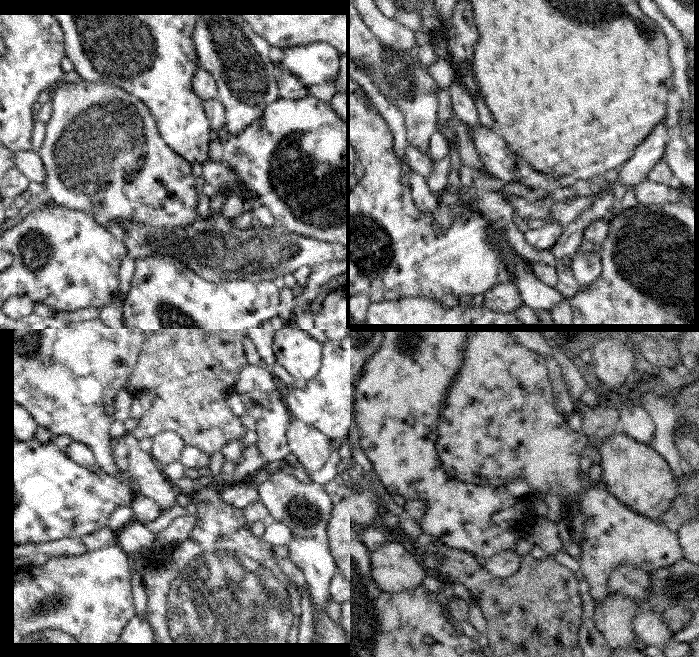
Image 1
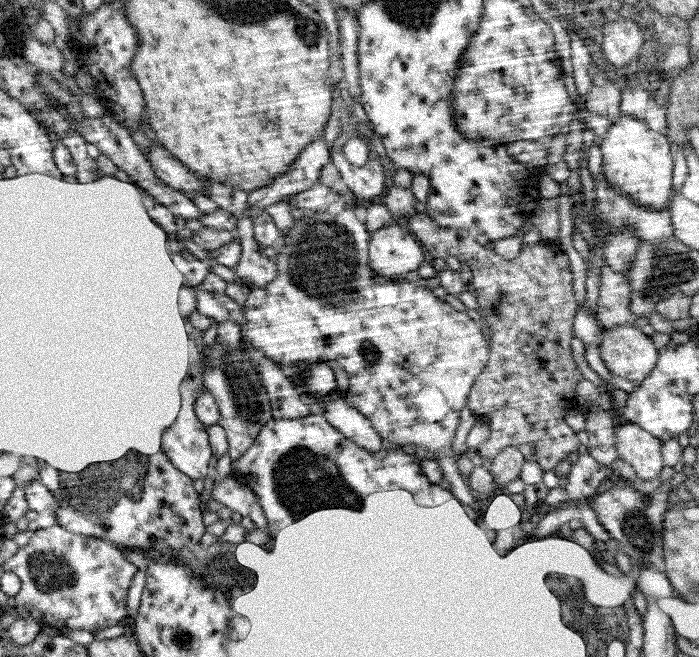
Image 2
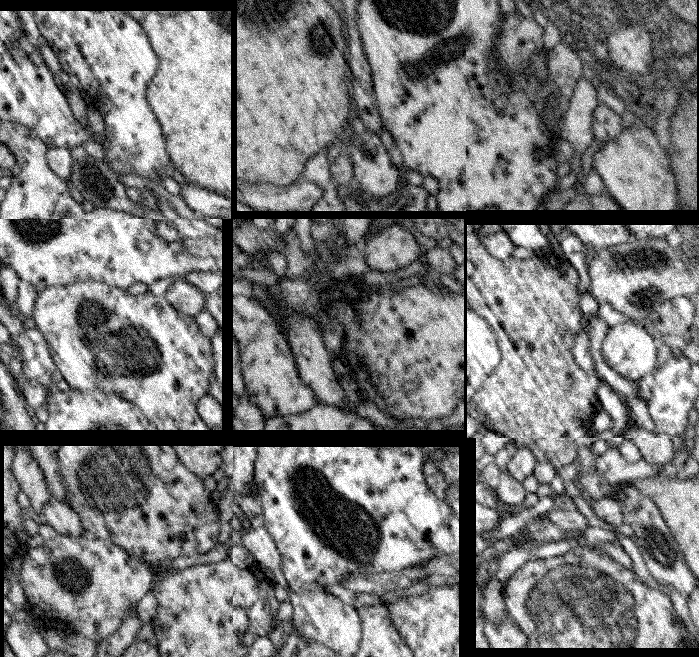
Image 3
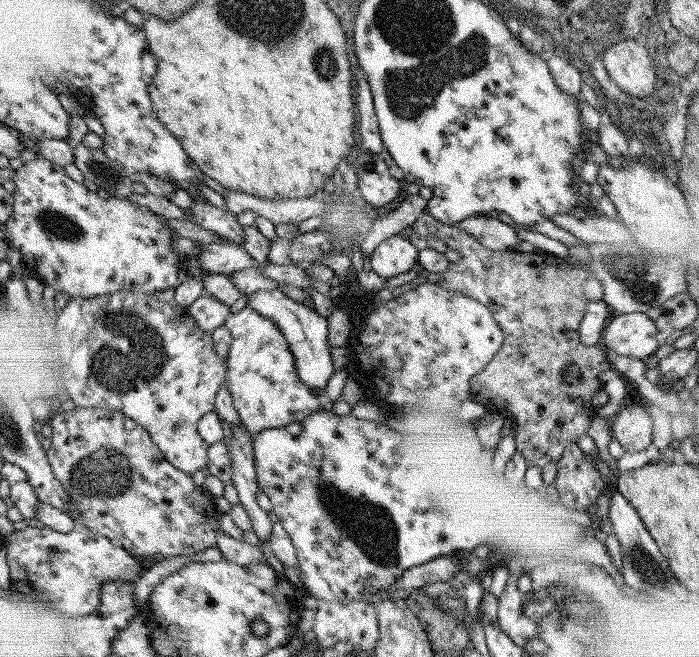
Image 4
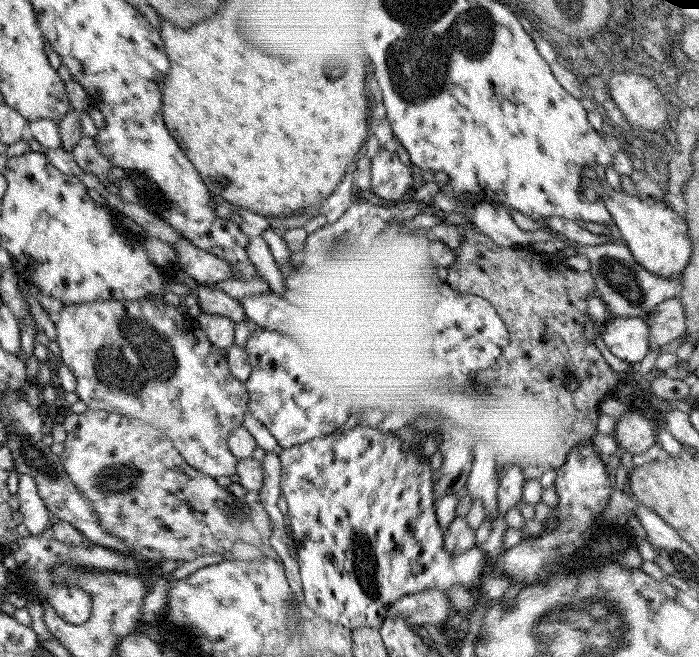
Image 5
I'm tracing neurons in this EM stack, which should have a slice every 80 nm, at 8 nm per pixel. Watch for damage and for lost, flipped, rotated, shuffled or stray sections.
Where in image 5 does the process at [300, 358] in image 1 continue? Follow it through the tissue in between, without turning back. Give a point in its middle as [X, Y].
[627, 337]

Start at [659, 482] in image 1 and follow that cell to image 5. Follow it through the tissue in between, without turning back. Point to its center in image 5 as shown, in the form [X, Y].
[657, 236]

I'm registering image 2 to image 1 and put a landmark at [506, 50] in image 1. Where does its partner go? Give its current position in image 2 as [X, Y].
[154, 53]

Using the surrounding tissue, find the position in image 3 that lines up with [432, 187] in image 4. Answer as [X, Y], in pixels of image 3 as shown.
[441, 180]

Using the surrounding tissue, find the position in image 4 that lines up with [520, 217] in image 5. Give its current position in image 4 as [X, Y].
[515, 219]

